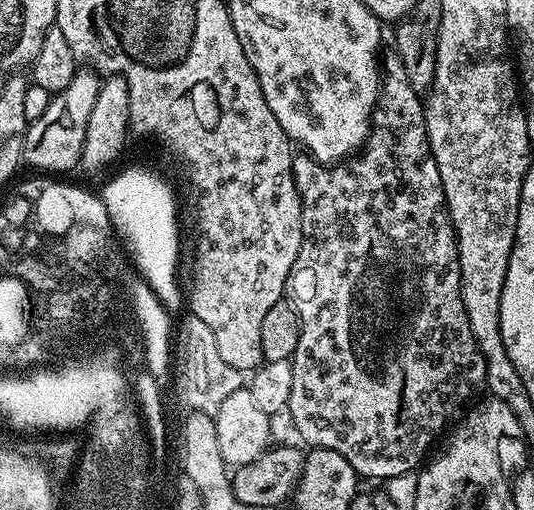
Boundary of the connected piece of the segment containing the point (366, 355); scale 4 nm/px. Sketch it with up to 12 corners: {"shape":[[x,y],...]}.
{"shape":[[423,97],[296,158],[287,414],[413,473],[485,379]]}

